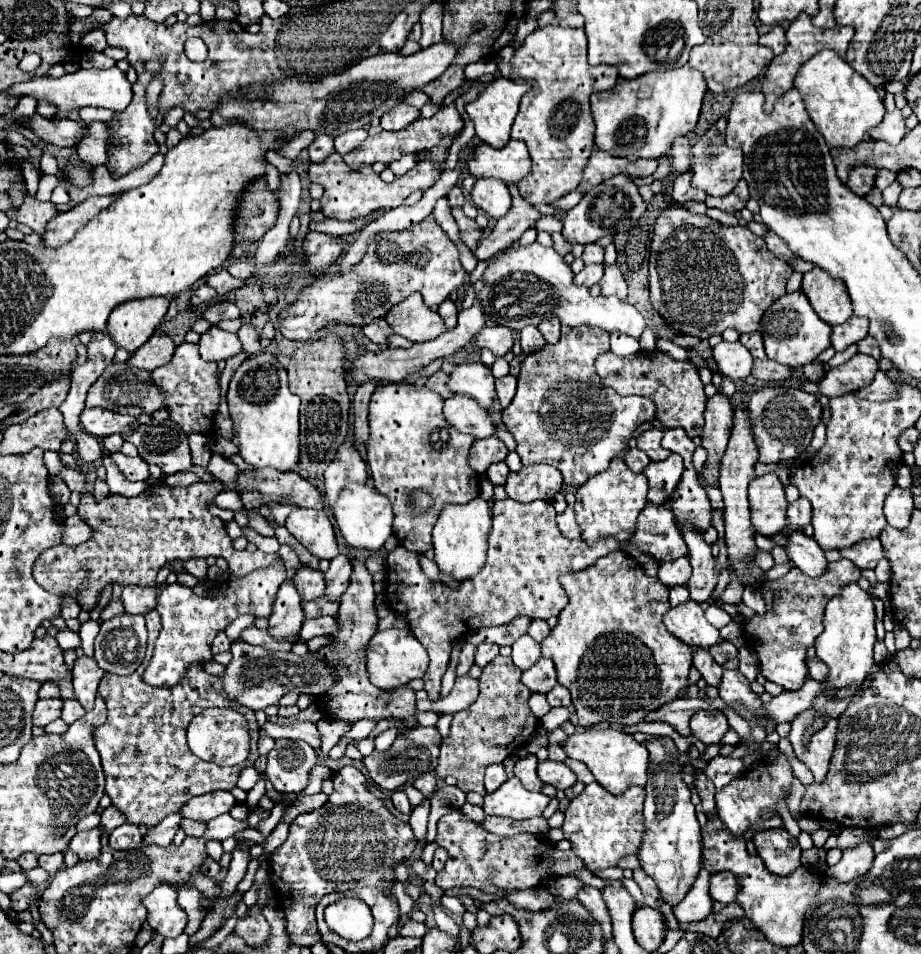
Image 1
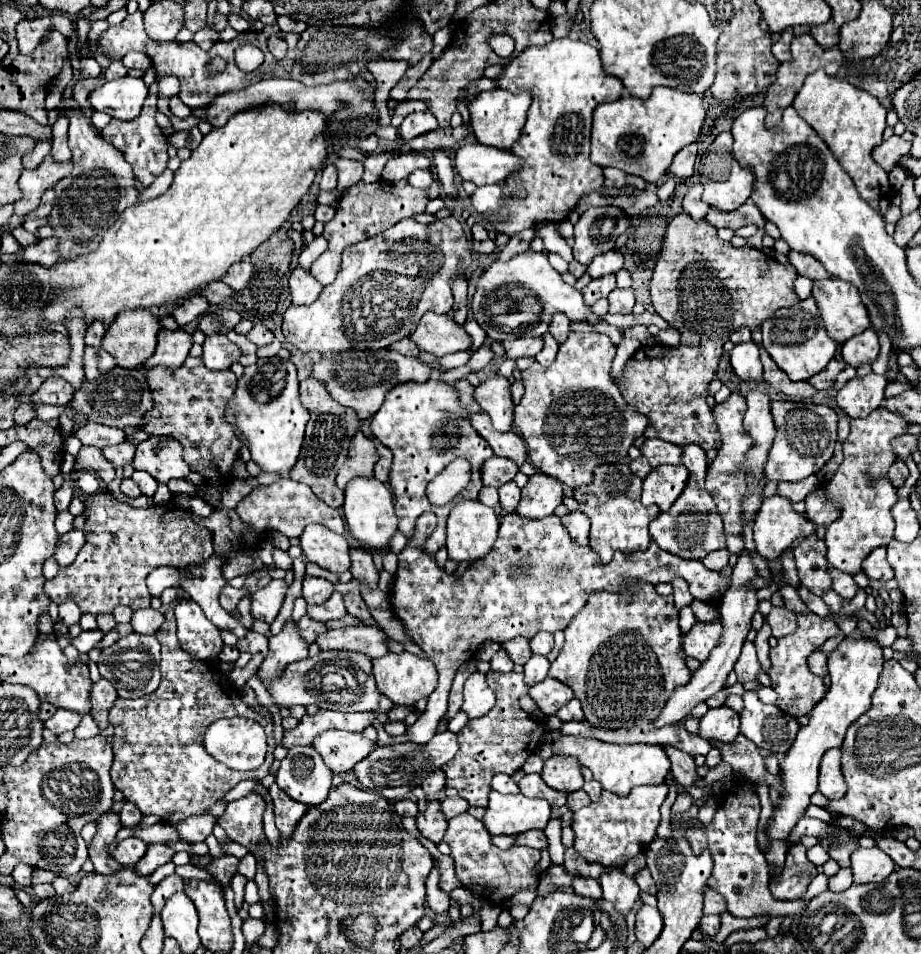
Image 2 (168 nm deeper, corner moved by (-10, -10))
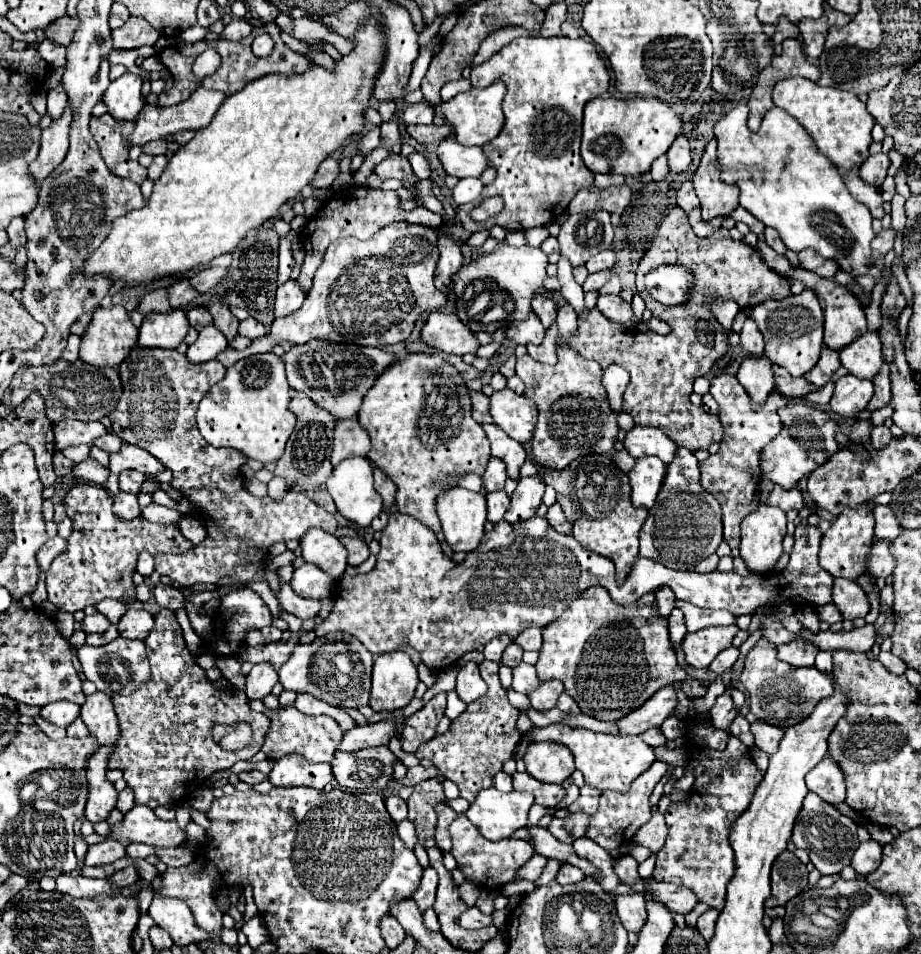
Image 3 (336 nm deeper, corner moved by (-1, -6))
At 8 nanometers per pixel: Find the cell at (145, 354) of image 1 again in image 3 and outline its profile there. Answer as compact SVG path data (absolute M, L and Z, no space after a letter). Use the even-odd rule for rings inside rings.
M181 307L171 309L169 313L149 313L145 315L139 327L139 345L141 347L161 347L177 349L183 337L189 331L189 321Z

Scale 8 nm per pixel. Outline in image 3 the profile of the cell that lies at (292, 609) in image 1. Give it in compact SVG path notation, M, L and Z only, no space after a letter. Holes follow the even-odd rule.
M259 663L251 669L245 679L245 695L249 701L263 699L271 693L273 685L277 683L277 671L269 663Z

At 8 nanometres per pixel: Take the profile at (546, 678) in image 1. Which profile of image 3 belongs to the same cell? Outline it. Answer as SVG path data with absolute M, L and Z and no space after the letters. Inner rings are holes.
M545 681L545 683L541 683L539 689L533 691L533 695L529 695L531 707L537 711L549 711L555 707L561 693L563 693L561 681Z

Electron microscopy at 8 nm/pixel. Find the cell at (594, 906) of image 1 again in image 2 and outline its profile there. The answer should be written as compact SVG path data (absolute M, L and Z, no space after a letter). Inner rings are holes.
M576 877L574 879L574 891L582 897L590 897L590 899L602 899L602 889L600 889L600 883L592 877Z

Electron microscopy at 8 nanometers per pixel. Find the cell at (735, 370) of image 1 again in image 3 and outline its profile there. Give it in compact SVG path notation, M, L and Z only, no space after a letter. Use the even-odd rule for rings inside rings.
M747 317L743 329L741 329L741 347L743 351L747 353L753 353L753 355L763 355L763 335L757 327L757 323L753 321L753 317Z

